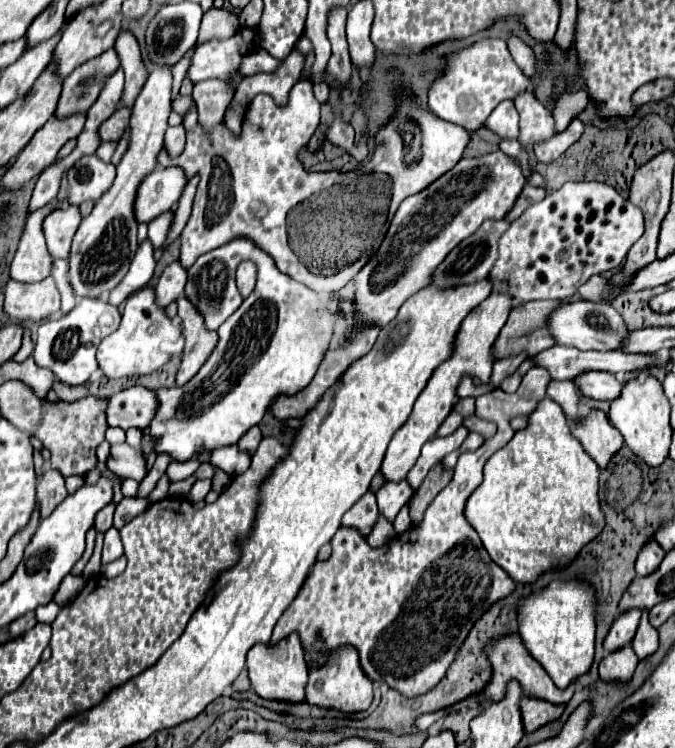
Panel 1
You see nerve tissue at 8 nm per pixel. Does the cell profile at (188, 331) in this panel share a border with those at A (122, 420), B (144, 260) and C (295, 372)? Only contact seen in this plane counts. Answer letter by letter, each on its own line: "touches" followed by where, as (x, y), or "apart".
A: apart
B: apart
C: touches (208, 330)

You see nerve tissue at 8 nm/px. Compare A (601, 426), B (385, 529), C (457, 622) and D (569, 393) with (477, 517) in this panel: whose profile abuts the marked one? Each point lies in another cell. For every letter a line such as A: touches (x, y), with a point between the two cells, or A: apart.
A: touches (584, 449)
B: apart
C: touches (473, 526)
D: touches (560, 408)

